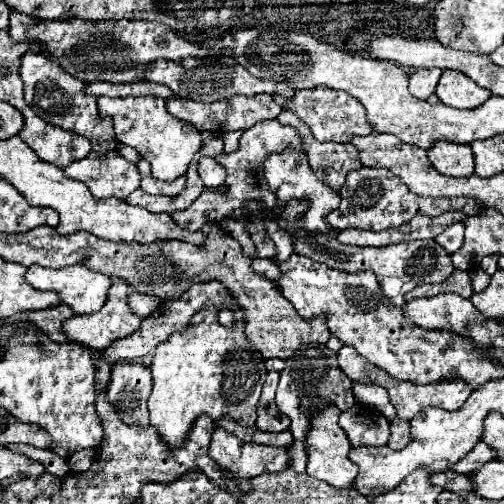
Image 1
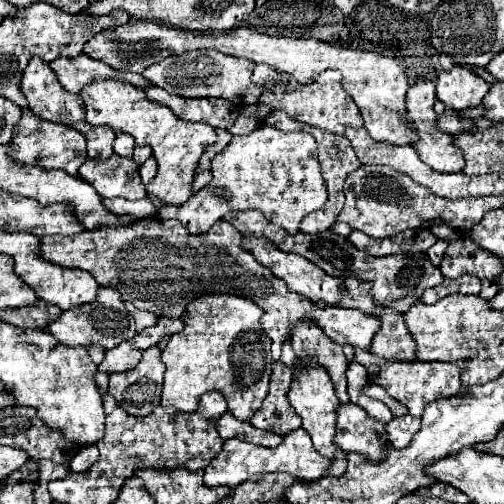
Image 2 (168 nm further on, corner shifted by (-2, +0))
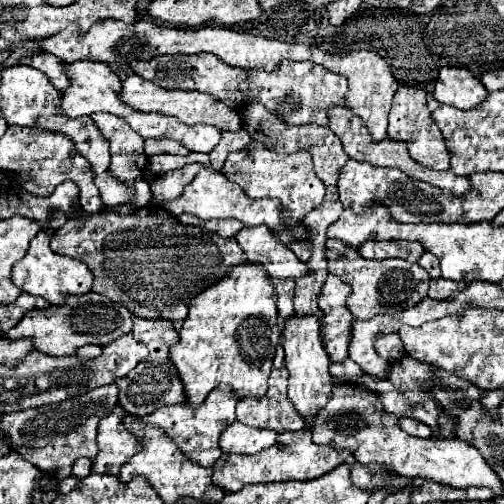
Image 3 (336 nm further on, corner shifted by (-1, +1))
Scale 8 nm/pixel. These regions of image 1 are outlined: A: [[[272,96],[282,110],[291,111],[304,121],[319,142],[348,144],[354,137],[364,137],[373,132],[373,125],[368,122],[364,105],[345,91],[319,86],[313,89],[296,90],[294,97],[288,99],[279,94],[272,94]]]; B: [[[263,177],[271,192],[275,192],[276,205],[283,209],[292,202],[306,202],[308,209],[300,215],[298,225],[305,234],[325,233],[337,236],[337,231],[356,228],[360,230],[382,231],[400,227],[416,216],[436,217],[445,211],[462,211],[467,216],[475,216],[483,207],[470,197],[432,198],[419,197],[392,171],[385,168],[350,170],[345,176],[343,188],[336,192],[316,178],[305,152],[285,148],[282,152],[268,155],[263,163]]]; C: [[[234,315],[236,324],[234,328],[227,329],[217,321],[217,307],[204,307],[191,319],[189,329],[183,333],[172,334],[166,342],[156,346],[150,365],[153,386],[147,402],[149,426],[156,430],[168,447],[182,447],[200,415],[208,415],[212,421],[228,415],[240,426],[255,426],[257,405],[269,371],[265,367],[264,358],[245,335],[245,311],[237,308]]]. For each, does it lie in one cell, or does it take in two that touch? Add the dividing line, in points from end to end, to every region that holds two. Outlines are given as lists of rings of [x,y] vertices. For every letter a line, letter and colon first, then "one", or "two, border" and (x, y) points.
A: one
B: two, border (339, 192), (340, 200), (338, 205), (326, 217), (326, 222), (337, 230)
C: one

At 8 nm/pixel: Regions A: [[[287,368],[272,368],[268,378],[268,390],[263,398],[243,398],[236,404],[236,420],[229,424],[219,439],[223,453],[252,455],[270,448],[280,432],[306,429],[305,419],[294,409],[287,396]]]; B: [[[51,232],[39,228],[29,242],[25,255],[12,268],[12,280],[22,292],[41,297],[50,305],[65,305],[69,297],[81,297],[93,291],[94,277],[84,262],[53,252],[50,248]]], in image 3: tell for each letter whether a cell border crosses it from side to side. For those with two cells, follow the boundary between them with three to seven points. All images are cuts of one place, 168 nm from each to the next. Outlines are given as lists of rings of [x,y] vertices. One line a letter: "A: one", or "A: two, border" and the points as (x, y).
A: two, border (236, 419), (253, 427), (272, 429), (277, 433)
B: one

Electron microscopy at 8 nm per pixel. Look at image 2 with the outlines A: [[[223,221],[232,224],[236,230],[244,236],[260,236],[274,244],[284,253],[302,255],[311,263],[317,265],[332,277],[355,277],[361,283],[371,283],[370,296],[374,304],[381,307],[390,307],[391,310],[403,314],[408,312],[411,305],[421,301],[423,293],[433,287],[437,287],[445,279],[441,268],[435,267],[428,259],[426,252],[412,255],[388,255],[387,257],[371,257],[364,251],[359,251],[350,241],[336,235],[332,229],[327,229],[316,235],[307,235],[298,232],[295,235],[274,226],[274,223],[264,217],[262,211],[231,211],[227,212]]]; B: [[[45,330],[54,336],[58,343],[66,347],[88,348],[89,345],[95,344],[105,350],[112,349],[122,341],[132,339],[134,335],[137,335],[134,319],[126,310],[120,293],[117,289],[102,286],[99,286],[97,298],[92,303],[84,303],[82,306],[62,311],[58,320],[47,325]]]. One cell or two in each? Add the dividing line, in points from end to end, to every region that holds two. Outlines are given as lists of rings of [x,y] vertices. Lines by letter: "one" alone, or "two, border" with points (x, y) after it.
A: one
B: one

